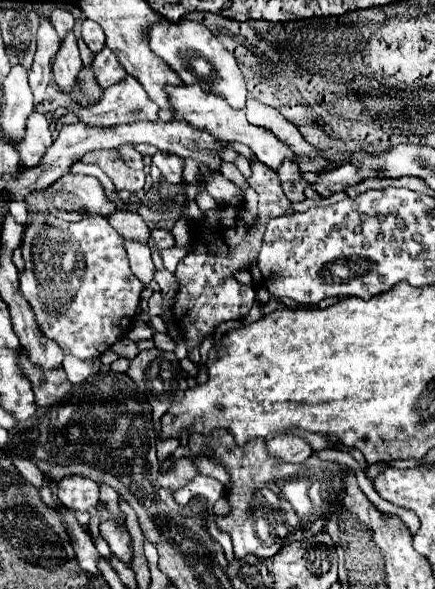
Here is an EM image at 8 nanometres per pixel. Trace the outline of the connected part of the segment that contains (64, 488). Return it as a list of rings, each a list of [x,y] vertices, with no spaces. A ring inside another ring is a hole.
[[[79,475],[65,477],[59,481],[59,501],[71,511],[95,513],[99,503],[99,485]]]

